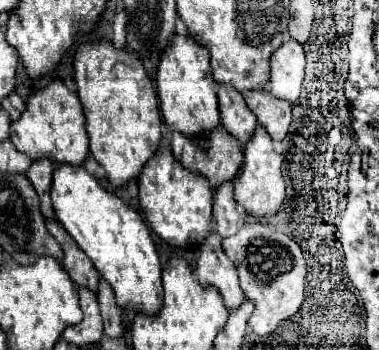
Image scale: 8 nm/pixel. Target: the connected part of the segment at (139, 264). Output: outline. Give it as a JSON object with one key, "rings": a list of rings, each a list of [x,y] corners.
{"rings":[[[55,164],[51,200],[57,220],[115,290],[117,304],[137,312],[143,310],[147,314],[155,314],[163,304],[161,262],[141,214],[133,206],[125,204],[115,192],[105,190],[83,166]]]}

